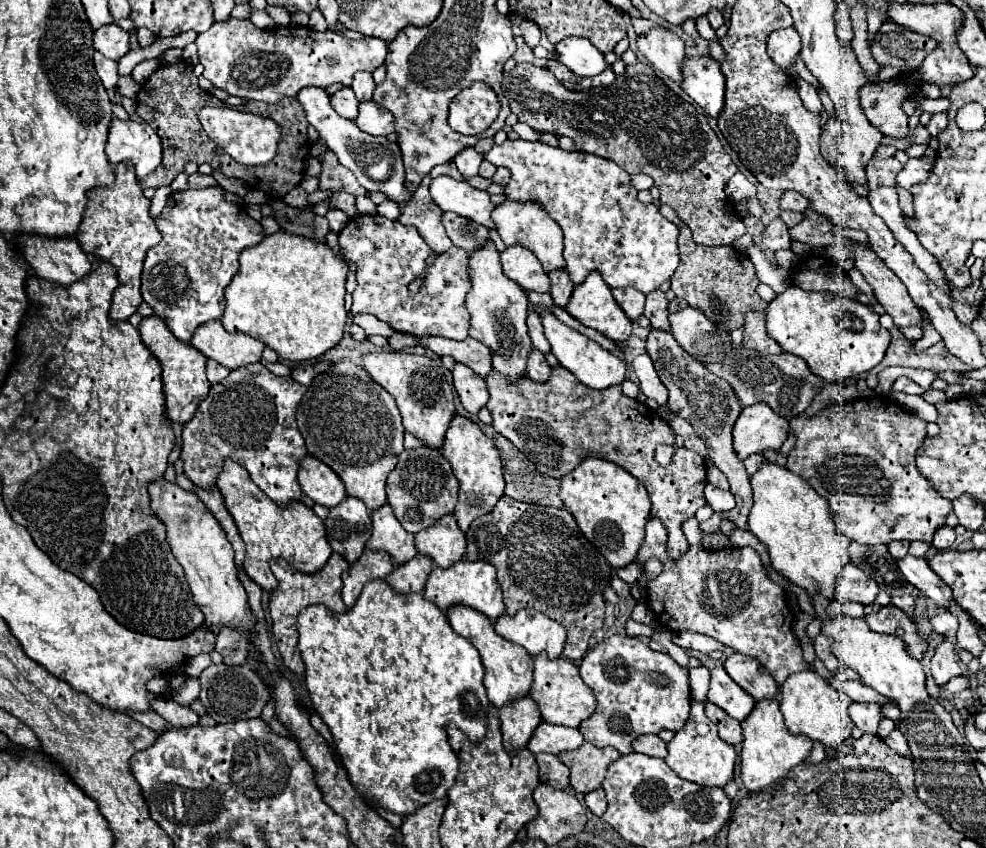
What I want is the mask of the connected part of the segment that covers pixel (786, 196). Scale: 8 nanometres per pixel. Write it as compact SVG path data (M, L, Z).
M793 190L786 191L781 197L781 210L795 210L805 212L807 210L807 198Z

